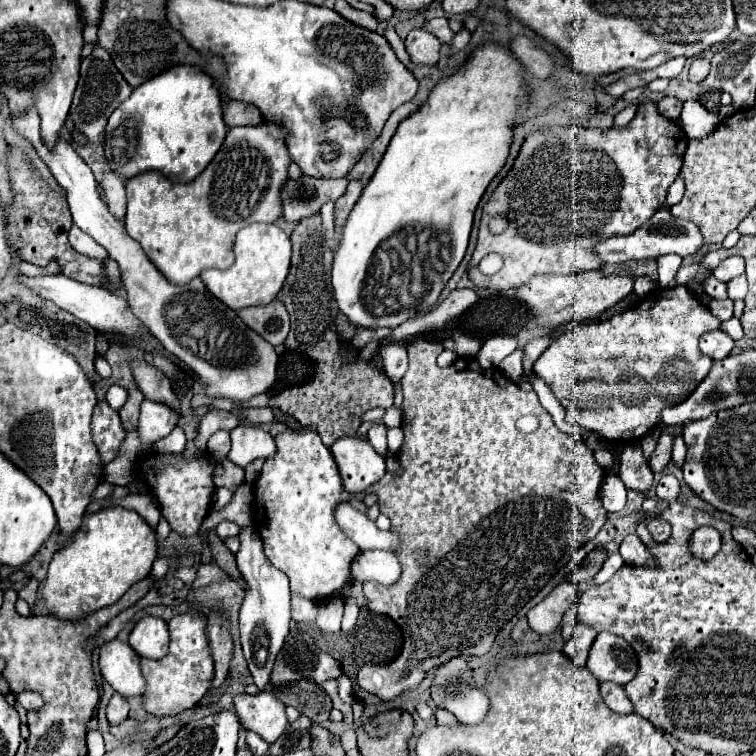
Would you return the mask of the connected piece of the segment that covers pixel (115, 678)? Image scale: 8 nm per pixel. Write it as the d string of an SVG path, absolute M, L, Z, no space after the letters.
M117 638L103 644L99 650L99 666L101 666L101 676L121 696L127 698L143 694L145 678L139 668L139 656L129 644Z

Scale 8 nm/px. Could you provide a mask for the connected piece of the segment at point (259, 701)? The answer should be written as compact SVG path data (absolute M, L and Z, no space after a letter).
M263 690L259 696L235 696L233 710L241 726L257 732L265 742L275 742L287 728L285 706L269 690Z

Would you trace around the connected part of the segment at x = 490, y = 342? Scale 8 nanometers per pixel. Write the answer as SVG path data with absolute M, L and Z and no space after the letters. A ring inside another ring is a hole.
M491 336L487 338L487 342L483 344L483 348L477 354L477 360L481 364L481 368L493 368L497 366L505 356L509 356L513 350L517 348L517 336Z

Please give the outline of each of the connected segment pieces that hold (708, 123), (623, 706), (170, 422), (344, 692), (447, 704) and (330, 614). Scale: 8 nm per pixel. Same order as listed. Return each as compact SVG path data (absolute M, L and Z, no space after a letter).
M687 100L683 104L683 112L681 112L681 122L683 122L683 130L689 138L701 138L709 132L713 132L717 128L717 124L721 122L717 114L707 112L701 102L697 100Z
M601 682L601 696L613 712L617 712L617 714L631 714L633 712L633 704L627 698L623 686L611 684L611 682Z
M143 400L141 404L141 416L139 416L139 436L143 442L147 442L139 454L145 454L151 450L151 442L161 440L167 436L179 420L179 412L171 412L167 404L155 404L153 400Z
M339 676L337 680L339 680L339 696L341 696L341 700L347 702L347 704L353 704L355 698L353 698L353 688L351 688L349 678L347 676Z
M453 658L437 670L431 684L431 698L455 716L477 716L477 722L489 710L489 698L475 686L465 658Z
M331 596L327 600L319 602L319 614L317 614L317 626L321 632L339 632L341 630L341 616L343 616L343 600L337 596Z

